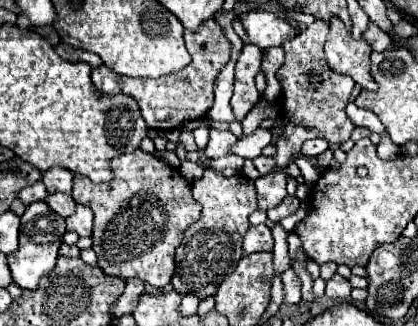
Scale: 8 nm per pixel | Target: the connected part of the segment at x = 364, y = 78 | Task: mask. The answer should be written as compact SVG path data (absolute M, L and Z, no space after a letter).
M330 19L330 33L324 45L324 53L332 71L352 77L358 85L362 85L362 89L378 89L370 75L372 47L364 37L354 39L340 19Z

